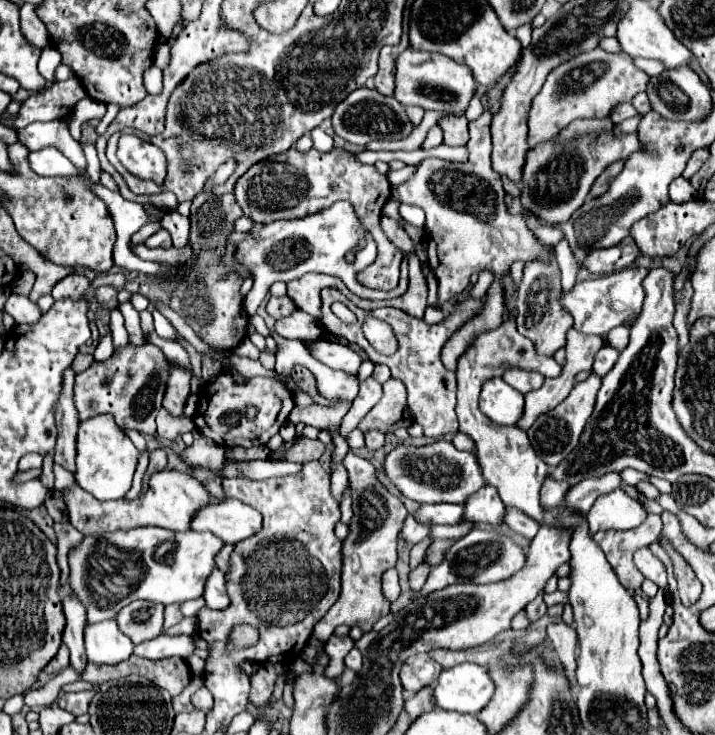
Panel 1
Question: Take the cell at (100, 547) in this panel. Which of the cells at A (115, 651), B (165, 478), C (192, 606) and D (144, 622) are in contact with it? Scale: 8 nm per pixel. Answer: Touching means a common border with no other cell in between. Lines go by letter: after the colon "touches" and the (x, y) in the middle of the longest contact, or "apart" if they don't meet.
A: touches (101, 621)
B: touches (137, 526)
C: touches (191, 599)
D: touches (140, 599)

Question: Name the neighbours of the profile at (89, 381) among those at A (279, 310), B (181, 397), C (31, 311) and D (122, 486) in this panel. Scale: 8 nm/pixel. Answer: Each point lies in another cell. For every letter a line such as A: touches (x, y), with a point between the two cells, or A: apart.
A: apart
B: touches (166, 384)
C: apart
D: touches (105, 413)

